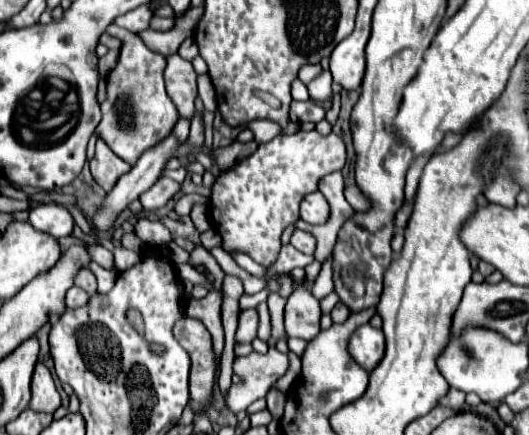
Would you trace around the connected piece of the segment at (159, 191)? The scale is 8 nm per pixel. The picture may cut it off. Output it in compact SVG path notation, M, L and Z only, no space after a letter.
M161 176L161 182L153 184L147 192L141 194L139 202L143 204L145 212L155 212L159 208L163 208L177 192L179 192L179 184L167 176Z

